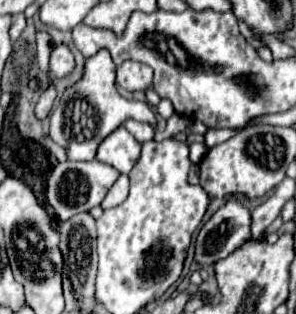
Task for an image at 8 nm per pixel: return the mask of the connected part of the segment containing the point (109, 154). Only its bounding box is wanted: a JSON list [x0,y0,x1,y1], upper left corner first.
[96,126,140,174]

